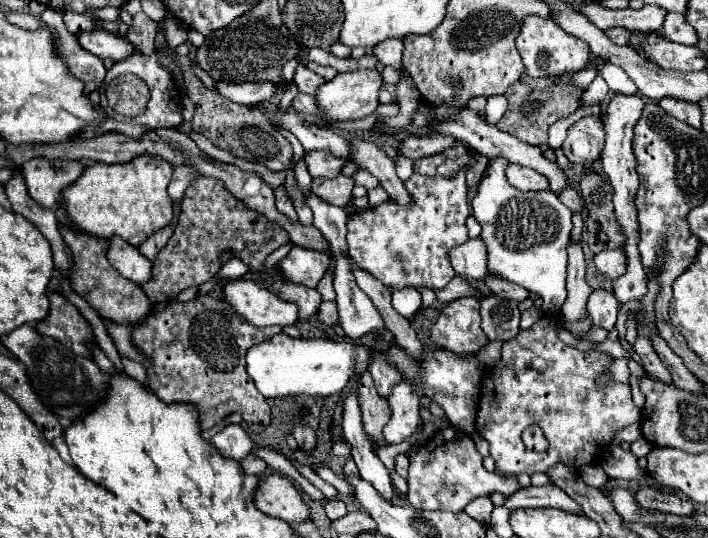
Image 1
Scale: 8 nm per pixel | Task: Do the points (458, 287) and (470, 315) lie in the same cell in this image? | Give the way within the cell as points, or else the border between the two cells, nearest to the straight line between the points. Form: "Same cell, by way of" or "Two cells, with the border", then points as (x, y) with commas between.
Two cells, with the border (444, 305), (453, 302), (454, 300), (457, 300), (461, 297), (474, 297), (480, 300)

